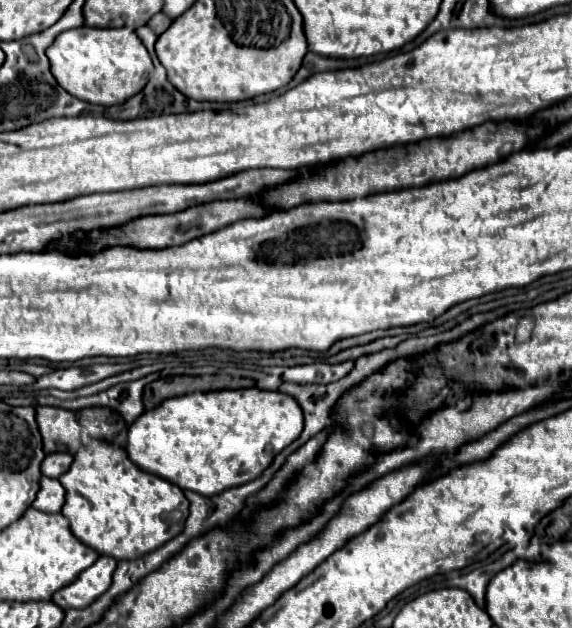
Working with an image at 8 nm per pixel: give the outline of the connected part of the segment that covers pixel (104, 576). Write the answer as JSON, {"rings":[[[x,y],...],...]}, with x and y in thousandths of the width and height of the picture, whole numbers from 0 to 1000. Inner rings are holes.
{"rings":[[[175,884],[164,900],[157,900],[136,922],[108,941],[98,941],[91,947],[91,957],[101,960],[101,967],[115,970],[143,970],[154,967],[168,951],[175,951],[196,928],[196,912],[203,906],[203,893],[196,887]]]}

